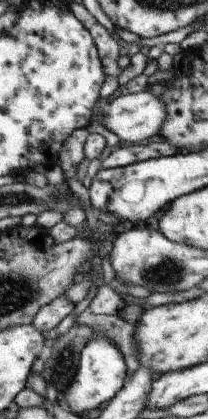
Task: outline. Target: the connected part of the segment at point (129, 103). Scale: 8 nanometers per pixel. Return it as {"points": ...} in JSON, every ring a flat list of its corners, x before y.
{"points":[[149,88,138,94,119,96,105,107,103,126,126,144,140,144,160,134,168,112,166,104]]}

